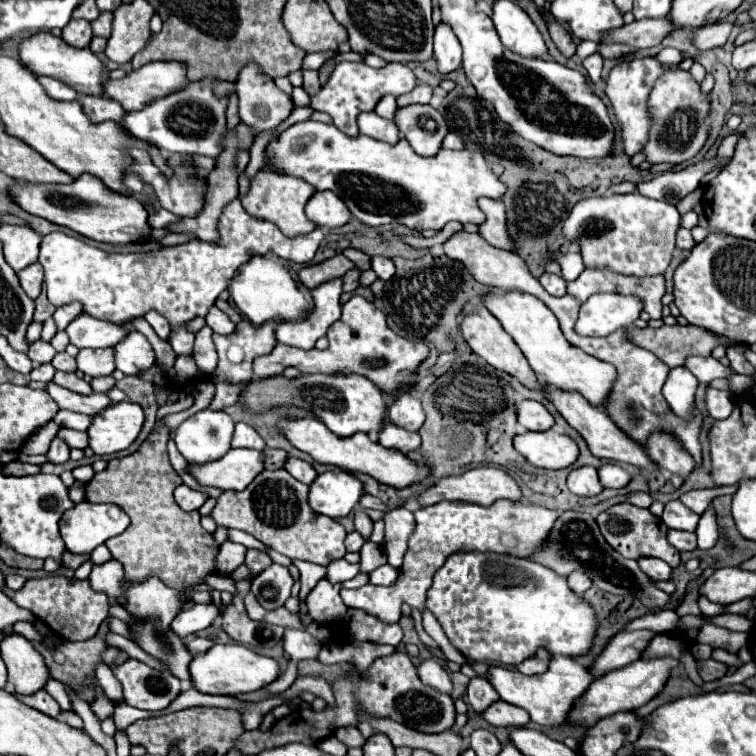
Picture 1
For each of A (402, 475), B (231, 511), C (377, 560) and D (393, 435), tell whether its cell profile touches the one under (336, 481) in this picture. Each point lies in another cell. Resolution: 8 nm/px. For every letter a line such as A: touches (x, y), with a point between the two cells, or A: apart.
A: touches (344, 469)
B: touches (315, 510)
C: apart
D: apart

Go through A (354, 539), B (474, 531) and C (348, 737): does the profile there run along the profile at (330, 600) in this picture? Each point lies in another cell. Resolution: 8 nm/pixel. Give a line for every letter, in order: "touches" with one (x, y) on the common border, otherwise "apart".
A: apart
B: touches (342, 598)
C: apart

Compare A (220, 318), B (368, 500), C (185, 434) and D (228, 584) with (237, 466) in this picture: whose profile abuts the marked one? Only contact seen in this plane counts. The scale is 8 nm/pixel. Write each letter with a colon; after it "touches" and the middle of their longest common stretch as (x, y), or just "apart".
A: apart
B: apart
C: touches (210, 461)
D: apart

